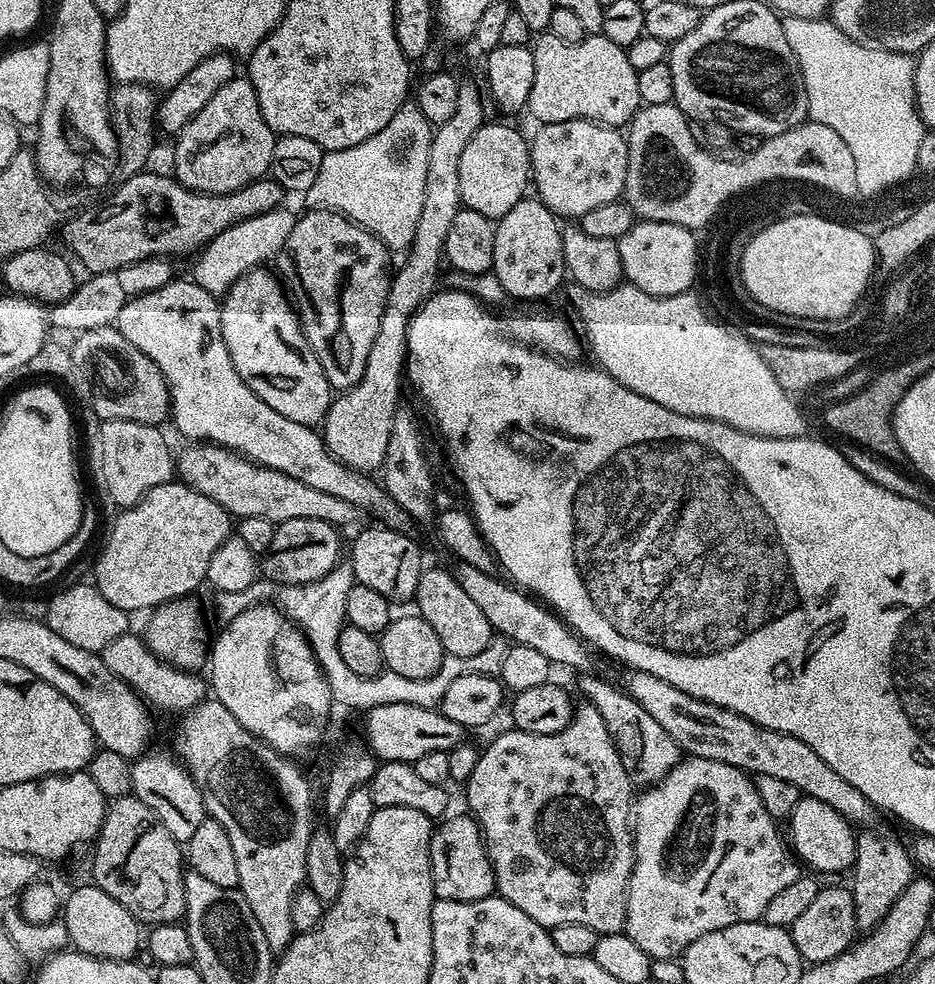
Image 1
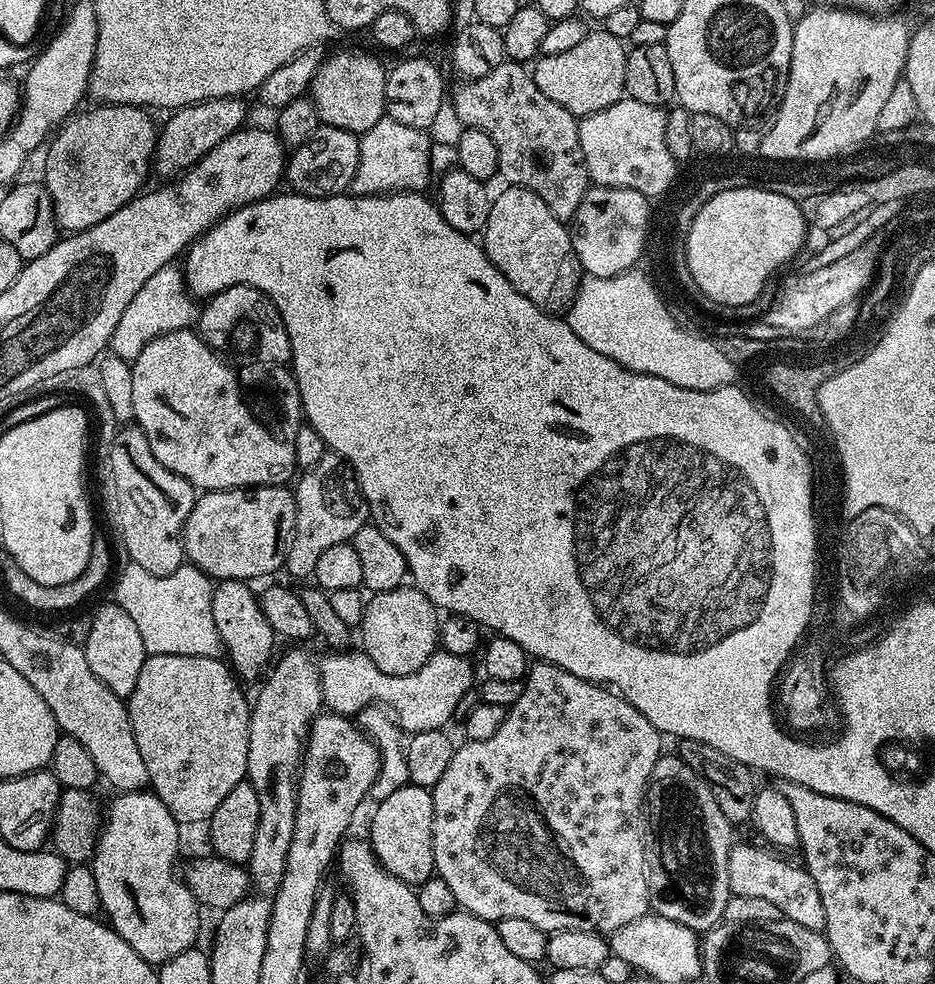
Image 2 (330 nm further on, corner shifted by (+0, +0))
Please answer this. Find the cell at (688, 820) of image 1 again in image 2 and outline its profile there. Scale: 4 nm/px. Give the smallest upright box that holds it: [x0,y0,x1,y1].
[728,842,824,931]

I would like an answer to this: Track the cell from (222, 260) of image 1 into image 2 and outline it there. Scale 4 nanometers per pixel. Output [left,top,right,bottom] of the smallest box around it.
[110,266,198,362]

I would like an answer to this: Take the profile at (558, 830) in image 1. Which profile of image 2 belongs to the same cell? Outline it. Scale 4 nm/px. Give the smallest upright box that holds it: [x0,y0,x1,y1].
[431,662,662,934]

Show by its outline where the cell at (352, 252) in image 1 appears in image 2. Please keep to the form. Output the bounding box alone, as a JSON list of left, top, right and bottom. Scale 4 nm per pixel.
[198,284,292,365]

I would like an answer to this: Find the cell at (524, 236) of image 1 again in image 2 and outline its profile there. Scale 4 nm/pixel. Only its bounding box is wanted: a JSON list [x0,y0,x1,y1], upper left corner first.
[482,186,582,315]

